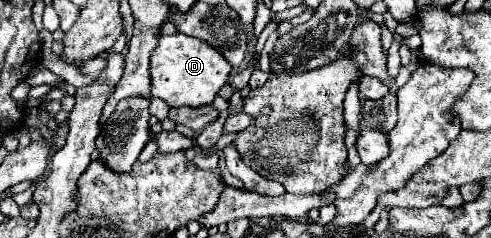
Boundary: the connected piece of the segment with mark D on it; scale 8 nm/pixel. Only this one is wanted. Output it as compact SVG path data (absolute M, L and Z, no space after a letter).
M176 33L170 37L160 37L160 43L150 57L150 71L154 97L164 99L170 107L202 107L210 105L216 93L226 85L232 65L210 43L184 33Z

